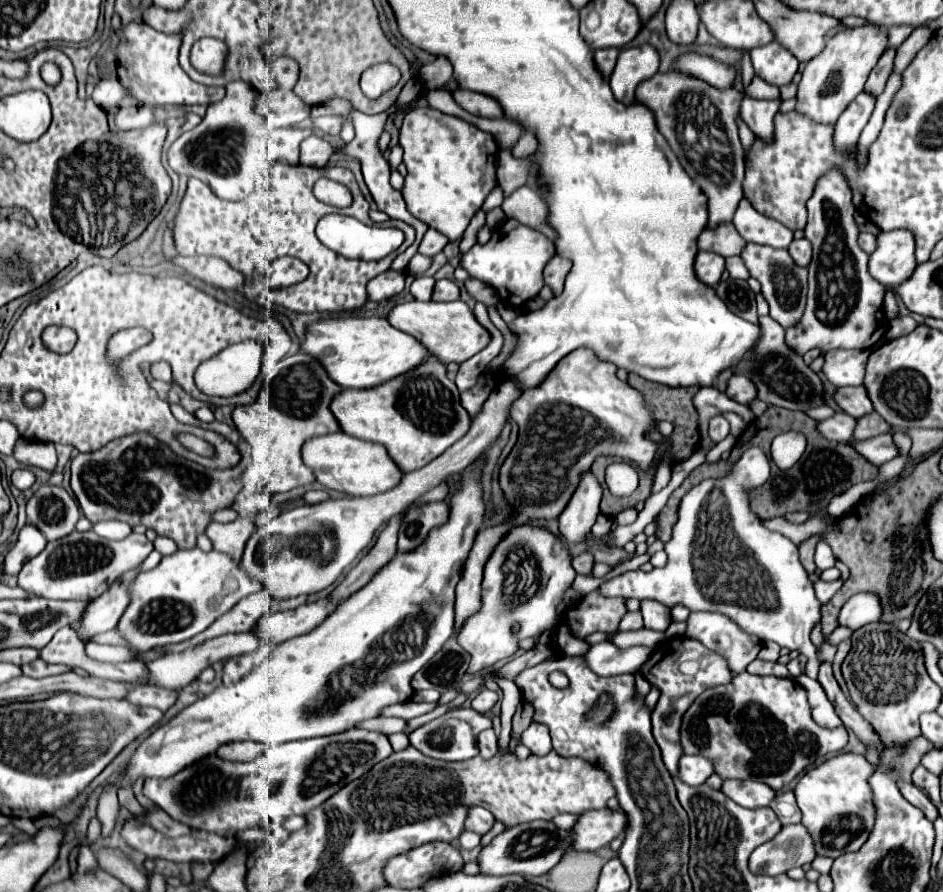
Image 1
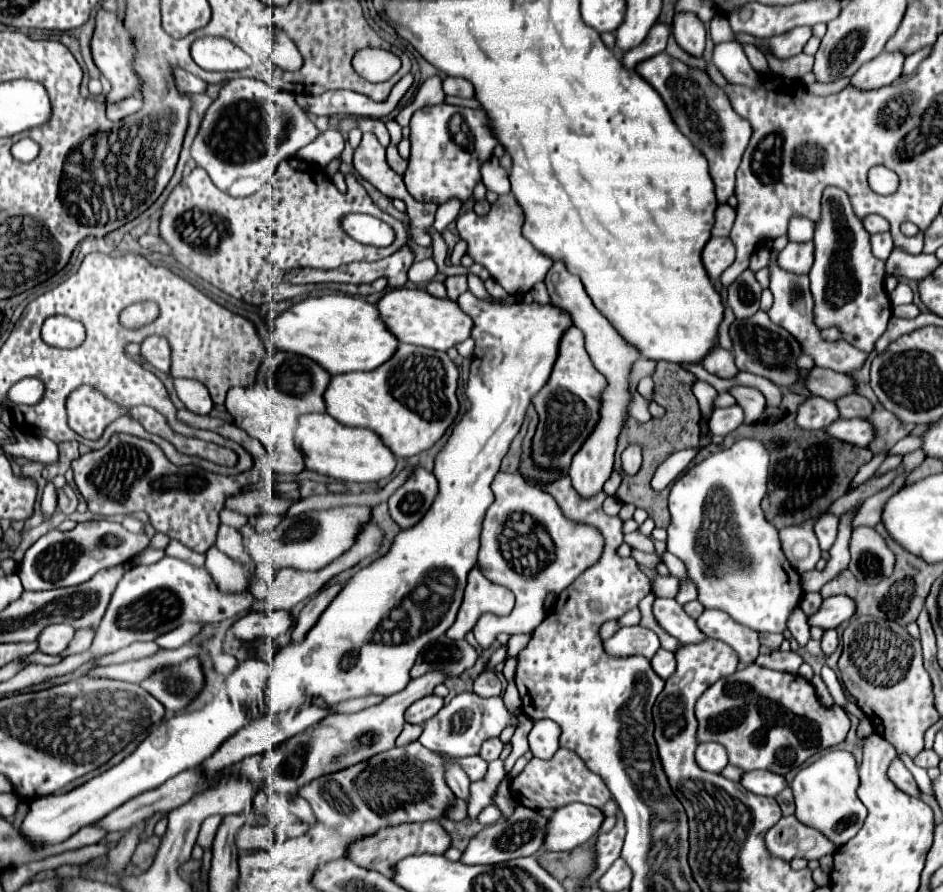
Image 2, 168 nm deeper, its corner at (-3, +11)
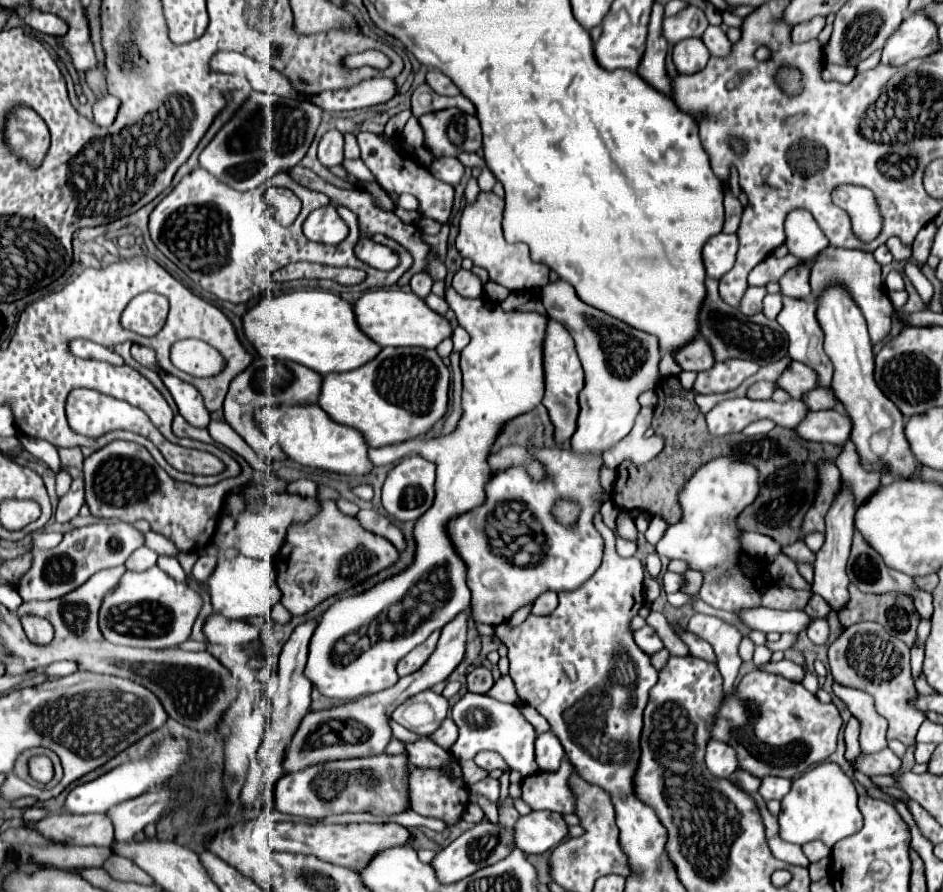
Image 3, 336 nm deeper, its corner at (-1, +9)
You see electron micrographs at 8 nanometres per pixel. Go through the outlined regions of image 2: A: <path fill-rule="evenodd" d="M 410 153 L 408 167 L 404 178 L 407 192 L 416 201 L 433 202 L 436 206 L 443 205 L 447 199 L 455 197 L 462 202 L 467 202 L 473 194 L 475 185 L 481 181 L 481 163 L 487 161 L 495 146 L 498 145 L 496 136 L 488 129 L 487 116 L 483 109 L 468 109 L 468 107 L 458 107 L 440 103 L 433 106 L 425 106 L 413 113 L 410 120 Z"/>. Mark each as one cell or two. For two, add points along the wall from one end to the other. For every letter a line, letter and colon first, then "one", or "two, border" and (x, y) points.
A: one

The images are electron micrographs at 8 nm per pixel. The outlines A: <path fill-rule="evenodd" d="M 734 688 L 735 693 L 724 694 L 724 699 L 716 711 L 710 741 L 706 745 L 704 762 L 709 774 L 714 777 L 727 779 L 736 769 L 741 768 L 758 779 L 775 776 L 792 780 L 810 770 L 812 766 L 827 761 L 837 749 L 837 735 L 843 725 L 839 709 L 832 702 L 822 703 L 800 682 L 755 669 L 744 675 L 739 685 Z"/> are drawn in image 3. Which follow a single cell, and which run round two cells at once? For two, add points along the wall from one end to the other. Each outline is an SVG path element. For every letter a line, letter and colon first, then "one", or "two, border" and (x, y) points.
A: two, border (710, 739), (726, 742), (735, 752), (739, 767)

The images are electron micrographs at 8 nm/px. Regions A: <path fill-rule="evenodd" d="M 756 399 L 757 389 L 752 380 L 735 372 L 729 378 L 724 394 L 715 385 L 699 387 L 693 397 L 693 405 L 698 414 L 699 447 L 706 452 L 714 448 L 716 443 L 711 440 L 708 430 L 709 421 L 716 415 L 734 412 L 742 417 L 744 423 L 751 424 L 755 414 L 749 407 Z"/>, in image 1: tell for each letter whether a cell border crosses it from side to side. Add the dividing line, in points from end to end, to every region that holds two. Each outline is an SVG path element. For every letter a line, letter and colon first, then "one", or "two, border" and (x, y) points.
A: two, border (725, 393), (736, 402), (743, 403), (748, 407)

